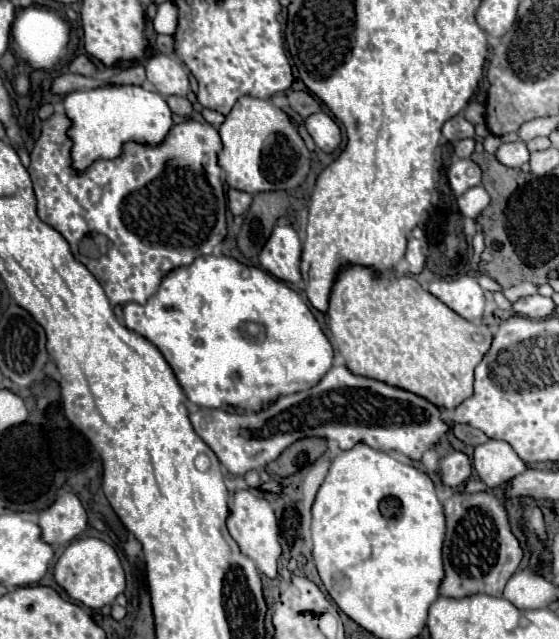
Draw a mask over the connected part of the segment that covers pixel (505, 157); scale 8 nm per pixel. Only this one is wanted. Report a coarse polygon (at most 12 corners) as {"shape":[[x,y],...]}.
{"shape":[[523,141],[501,143],[495,157],[517,169],[529,161]]}

